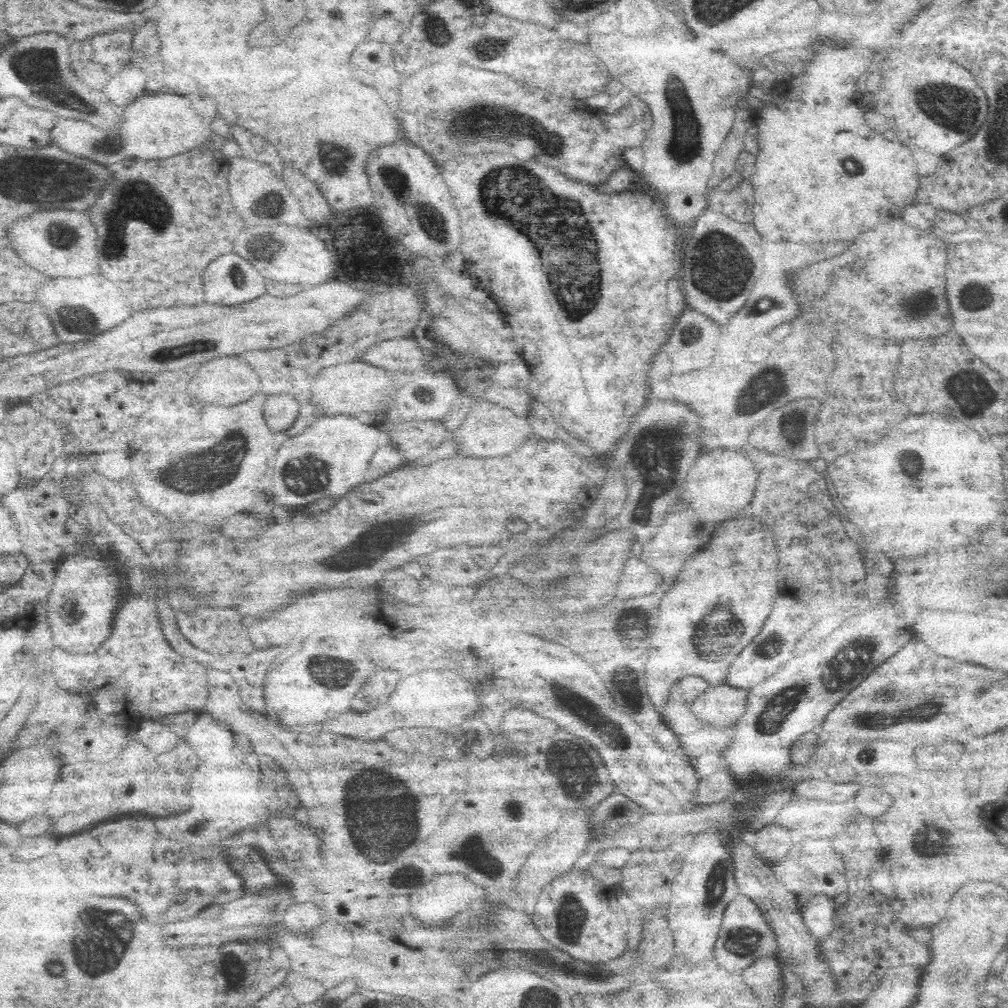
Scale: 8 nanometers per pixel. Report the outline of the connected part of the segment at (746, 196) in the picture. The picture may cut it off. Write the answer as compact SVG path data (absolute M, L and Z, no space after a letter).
M746 182L739 183L735 188L728 191L712 190L706 194L708 209L728 215L738 222L748 222L752 218L752 188L744 188Z

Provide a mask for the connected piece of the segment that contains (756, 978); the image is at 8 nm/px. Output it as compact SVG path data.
M768 956L764 960L758 960L740 974L744 974L742 977L746 986L752 988L752 994L760 1002L770 1002L770 1000L782 996L784 974L782 974L782 966L776 958Z

